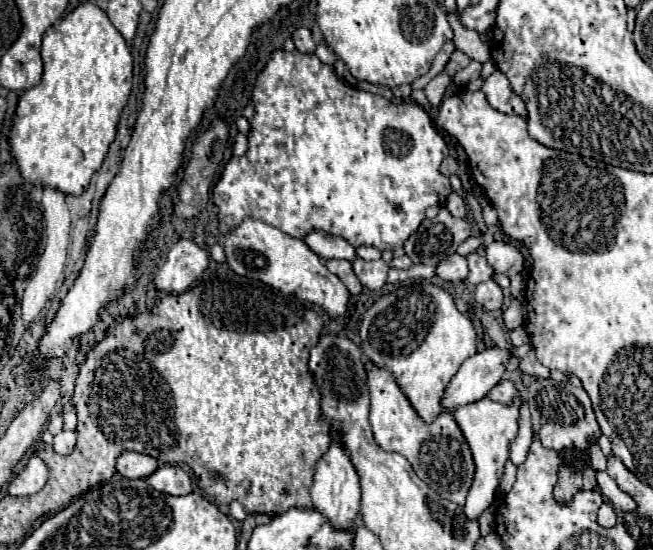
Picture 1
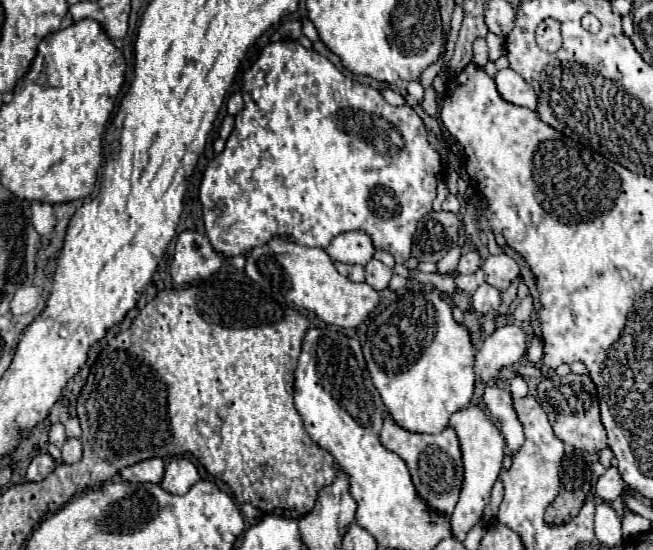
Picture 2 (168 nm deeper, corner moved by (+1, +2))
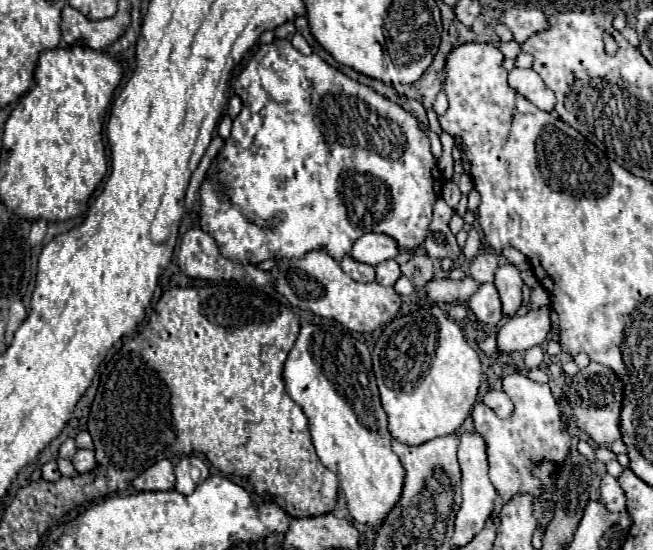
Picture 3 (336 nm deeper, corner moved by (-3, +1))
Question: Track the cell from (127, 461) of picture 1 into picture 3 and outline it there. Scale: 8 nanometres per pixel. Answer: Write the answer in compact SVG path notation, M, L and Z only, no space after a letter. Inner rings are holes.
M164 459L148 467L142 475L138 475L132 485L136 491L170 491L174 489L174 483L174 467L168 459Z

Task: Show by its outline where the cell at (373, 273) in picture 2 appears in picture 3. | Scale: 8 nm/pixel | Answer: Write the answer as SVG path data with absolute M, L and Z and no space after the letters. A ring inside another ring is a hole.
M394 259L382 261L380 265L376 265L376 281L382 285L394 285L400 277L400 265Z

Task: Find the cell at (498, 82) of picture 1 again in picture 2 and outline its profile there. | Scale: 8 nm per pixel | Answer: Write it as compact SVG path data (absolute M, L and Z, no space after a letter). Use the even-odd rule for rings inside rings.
M512 68L496 72L494 82L496 82L496 88L498 88L500 96L506 102L516 104L516 106L526 106L530 110L536 108L536 94L534 94L534 90Z

